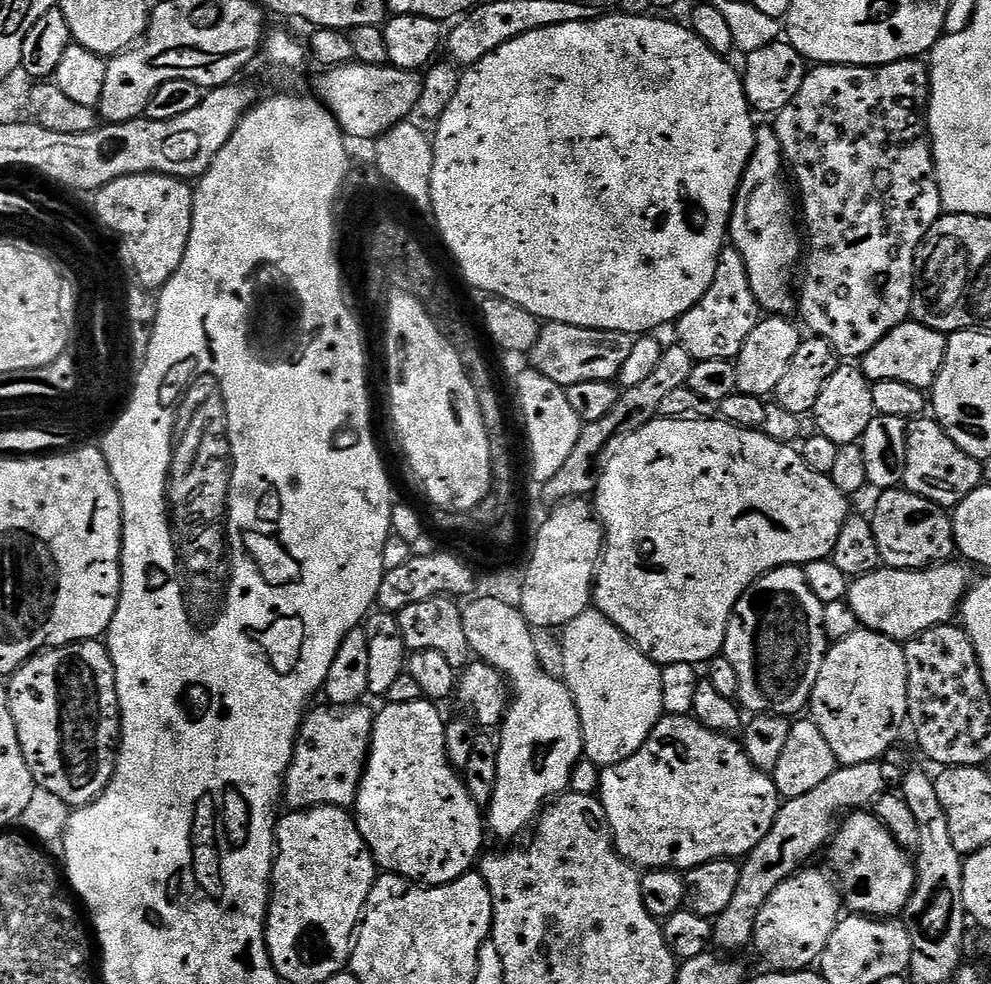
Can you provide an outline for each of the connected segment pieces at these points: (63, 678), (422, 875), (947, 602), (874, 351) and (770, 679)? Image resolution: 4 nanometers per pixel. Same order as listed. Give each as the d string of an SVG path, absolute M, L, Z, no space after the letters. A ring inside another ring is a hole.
M80 640L77 644L67 644L61 648L50 648L31 656L24 665L12 673L7 681L10 714L14 718L14 726L18 730L18 742L22 746L22 754L26 758L26 766L30 766L30 774L36 779L37 788L50 790L50 794L58 794L62 802L66 802L69 809L84 808L92 804L106 790L116 769L116 754L120 742L120 707L118 706L118 690L116 689L116 675L114 662L108 653L107 643L100 640Z
M421 698L418 702L402 702L401 704L385 703L381 712L375 713L372 722L372 738L370 741L370 755L368 767L364 770L364 779L360 781L360 791L356 794L354 805L354 819L366 846L372 851L372 859L376 862L377 869L394 876L403 876L405 880L413 882L427 882L429 885L449 884L466 873L473 871L481 859L480 847L486 837L486 820L482 815L482 809L476 805L474 798L470 798L468 787L464 785L461 773L453 768L450 758L446 754L446 734L444 726L445 717L440 717L440 712L431 700Z
M956 563L933 564L931 568L879 566L849 583L846 602L867 631L897 642L913 640L934 626L949 623L963 605L974 576L963 568L963 563Z
M911 318L894 326L878 346L874 346L862 357L862 367L866 379L873 382L906 382L906 386L914 386L921 390L931 389L942 370L942 362L946 358L948 336L934 330L930 326L922 326Z
M794 564L767 572L744 591L732 611L722 654L738 673L738 700L745 709L748 707L752 714L792 718L800 714L795 712L809 707L824 655L830 647L822 626L823 613L824 604L814 598L814 590L810 590L810 582L806 582L803 567Z

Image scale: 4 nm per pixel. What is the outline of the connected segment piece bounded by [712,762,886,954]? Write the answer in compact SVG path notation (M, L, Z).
M873 762L837 767L836 772L830 774L830 778L822 782L822 786L810 790L810 794L802 794L802 798L784 800L781 803L774 818L774 826L770 826L770 834L766 834L766 838L762 838L762 842L758 842L758 846L754 846L754 850L743 857L738 886L734 890L734 898L730 898L730 906L726 906L726 910L715 917L712 938L717 949L728 954L740 954L736 952L755 941L758 910L766 906L770 894L774 894L774 890L778 890L782 882L801 871L805 863L803 860L807 856L814 855L820 847L821 851L831 841L838 824L836 816L843 817L845 814L867 809L884 795L886 785L880 766Z

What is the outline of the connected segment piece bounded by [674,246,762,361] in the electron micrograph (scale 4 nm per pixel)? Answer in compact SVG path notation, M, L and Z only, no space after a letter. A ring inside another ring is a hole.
M726 246L720 252L710 290L706 290L699 302L676 321L675 339L691 354L693 361L710 358L735 361L742 346L746 346L746 338L750 338L754 326L758 326L761 318L762 309L758 298L754 296L754 290L751 289L746 262L736 248Z

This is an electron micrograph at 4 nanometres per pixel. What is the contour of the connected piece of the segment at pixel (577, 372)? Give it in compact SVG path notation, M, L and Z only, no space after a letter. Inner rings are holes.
M548 322L541 327L538 342L530 353L531 367L546 374L550 382L558 382L564 389L578 382L615 381L622 366L626 366L626 358L630 358L633 343L633 337L626 332L603 332Z

